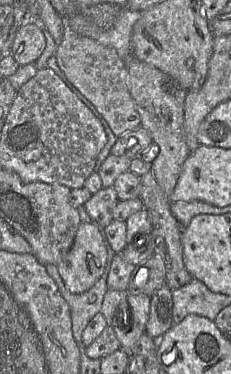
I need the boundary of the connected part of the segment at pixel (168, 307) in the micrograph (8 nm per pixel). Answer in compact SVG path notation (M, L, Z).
M164 285L150 297L150 312L145 333L153 340L159 340L172 327L172 290Z

